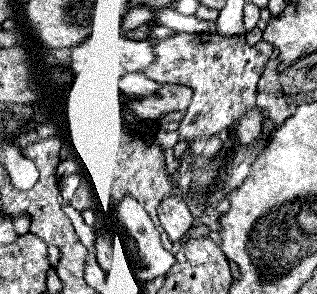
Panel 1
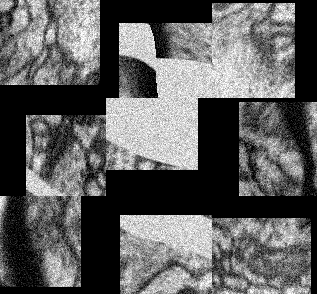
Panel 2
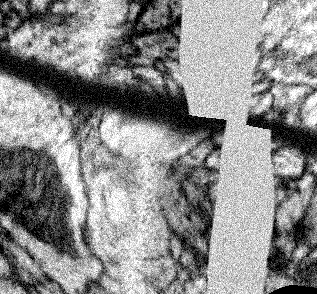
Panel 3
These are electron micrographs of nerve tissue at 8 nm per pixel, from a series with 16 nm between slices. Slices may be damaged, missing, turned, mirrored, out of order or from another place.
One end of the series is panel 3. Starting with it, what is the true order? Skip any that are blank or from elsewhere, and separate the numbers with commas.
3, 1, 2

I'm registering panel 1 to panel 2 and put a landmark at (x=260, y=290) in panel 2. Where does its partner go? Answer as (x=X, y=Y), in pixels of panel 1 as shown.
(x=44, y=144)

